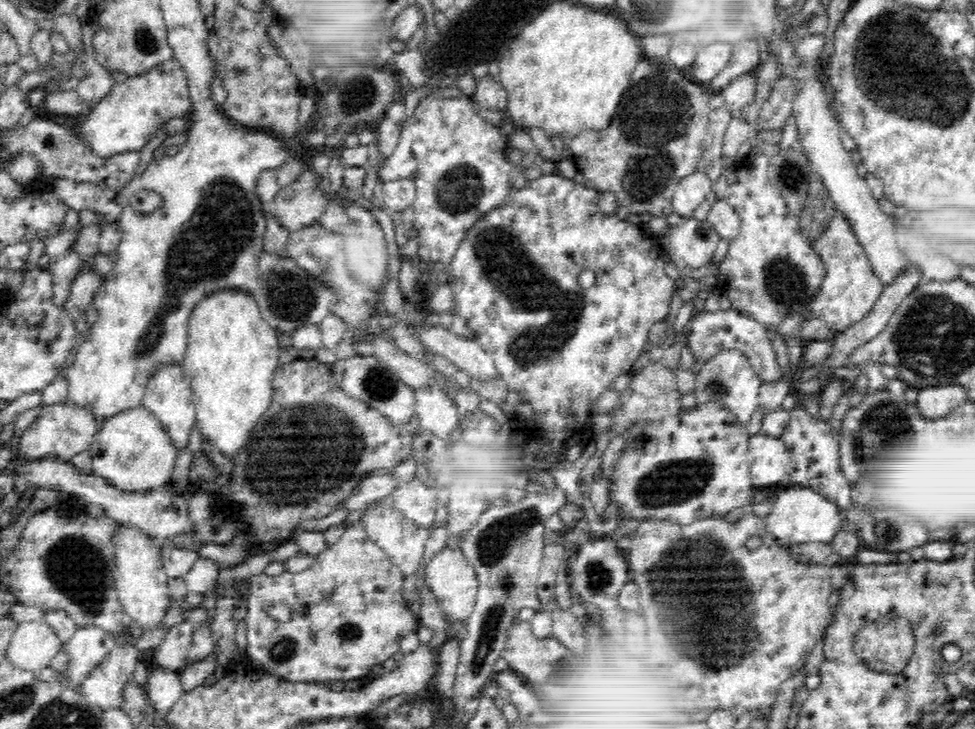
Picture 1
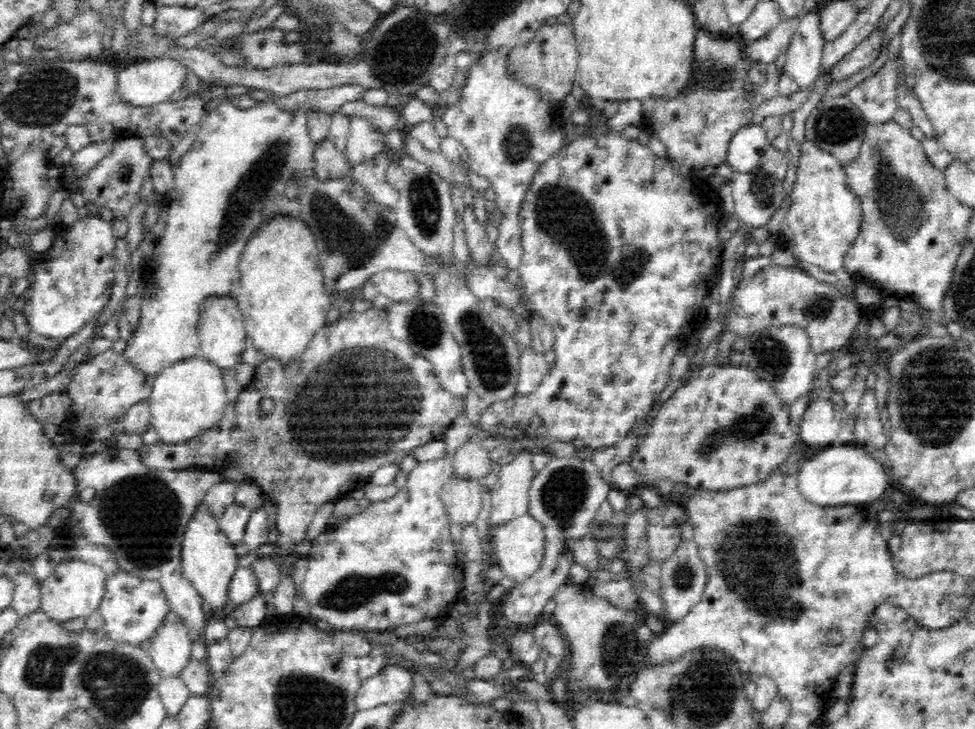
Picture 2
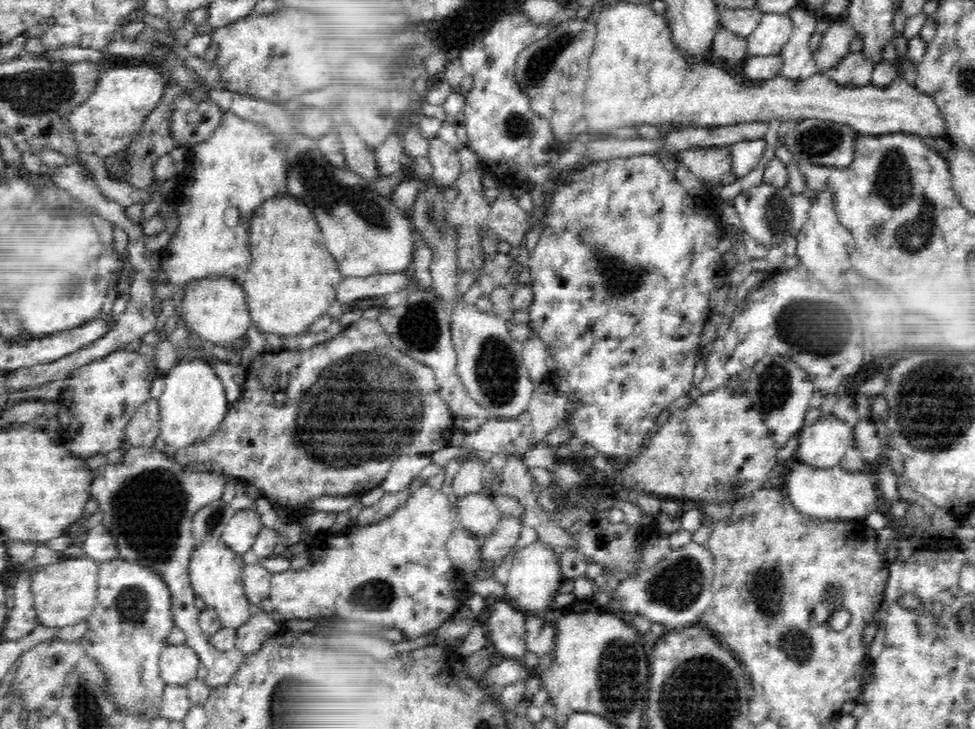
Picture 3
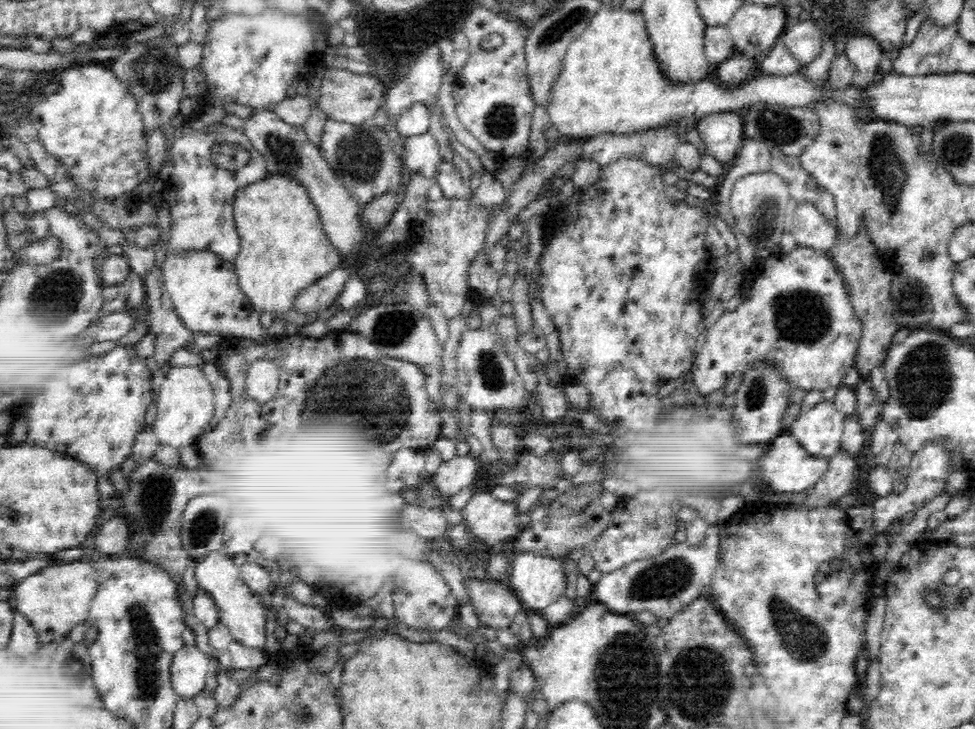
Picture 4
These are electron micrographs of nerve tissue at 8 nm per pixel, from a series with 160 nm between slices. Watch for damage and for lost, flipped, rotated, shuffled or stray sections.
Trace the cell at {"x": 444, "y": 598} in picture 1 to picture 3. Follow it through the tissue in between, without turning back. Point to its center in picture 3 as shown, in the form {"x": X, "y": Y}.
{"x": 536, "y": 573}

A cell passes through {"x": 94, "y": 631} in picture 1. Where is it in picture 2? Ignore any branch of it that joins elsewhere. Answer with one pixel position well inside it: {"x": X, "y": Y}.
{"x": 133, "y": 607}

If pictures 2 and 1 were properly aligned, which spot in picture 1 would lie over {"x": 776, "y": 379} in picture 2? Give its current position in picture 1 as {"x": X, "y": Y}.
{"x": 720, "y": 423}

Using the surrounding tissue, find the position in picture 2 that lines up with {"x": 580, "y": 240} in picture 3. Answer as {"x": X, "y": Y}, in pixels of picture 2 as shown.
{"x": 571, "y": 231}

